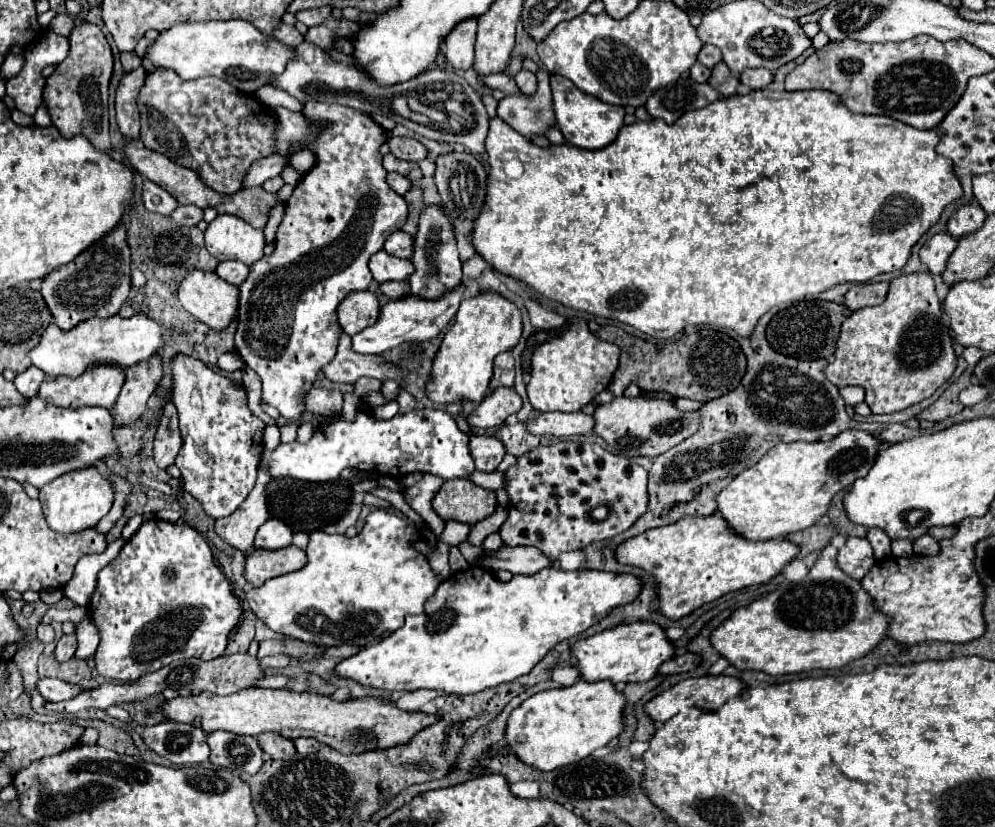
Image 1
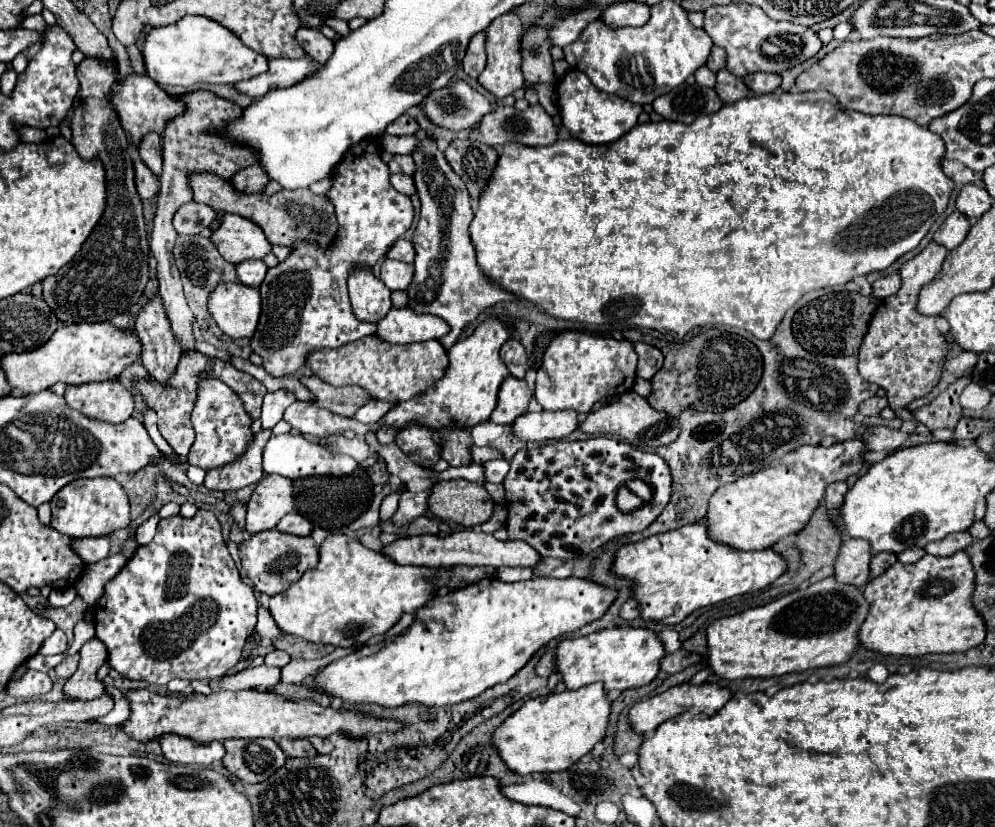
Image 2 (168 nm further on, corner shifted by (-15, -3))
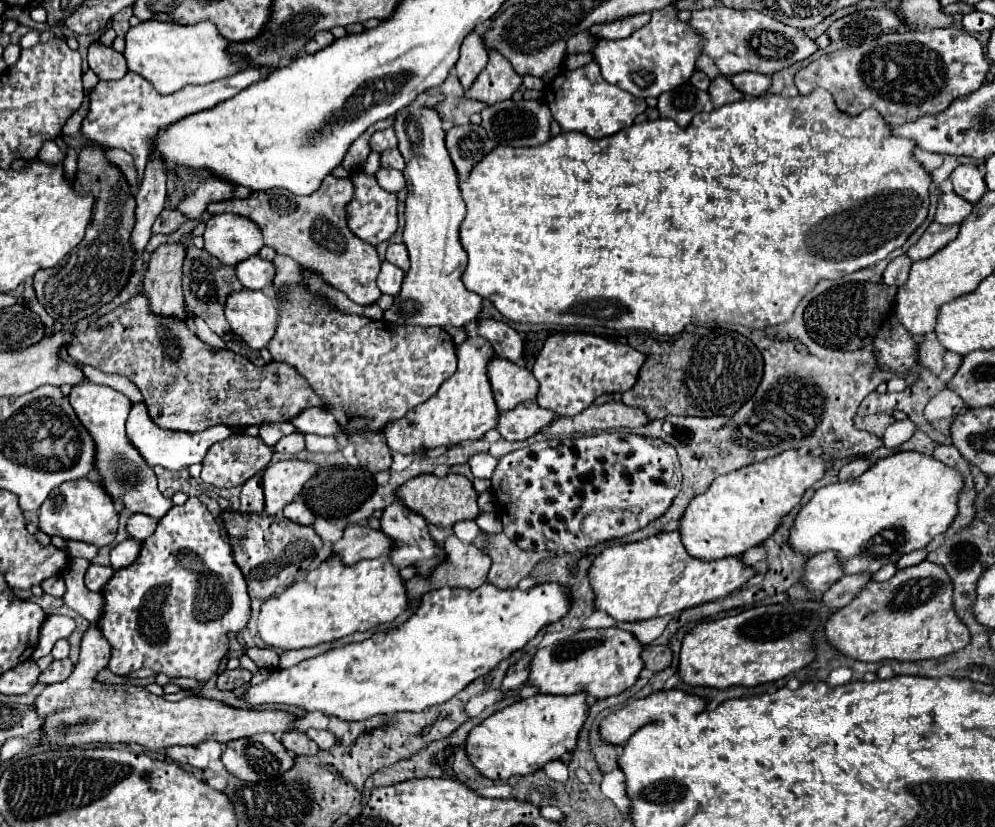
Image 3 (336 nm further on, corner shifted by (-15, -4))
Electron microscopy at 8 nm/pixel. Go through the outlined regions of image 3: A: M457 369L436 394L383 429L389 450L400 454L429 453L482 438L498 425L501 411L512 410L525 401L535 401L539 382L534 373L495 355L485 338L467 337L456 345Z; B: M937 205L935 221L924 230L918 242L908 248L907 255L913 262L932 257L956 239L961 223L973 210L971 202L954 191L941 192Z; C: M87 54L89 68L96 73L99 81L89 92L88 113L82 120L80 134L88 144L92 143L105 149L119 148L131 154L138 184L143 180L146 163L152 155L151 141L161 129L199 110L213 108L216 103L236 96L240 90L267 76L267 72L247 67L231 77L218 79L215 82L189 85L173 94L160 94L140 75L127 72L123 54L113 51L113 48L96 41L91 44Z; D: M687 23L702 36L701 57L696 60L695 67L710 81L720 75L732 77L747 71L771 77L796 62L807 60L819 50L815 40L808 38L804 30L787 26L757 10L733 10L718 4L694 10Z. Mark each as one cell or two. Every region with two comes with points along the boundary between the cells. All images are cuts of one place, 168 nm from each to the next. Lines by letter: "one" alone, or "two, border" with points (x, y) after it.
A: two, border (494, 354), (486, 364), (486, 375), (492, 390), (493, 399), (500, 411)
B: two, border (935, 221), (945, 225), (960, 225)
C: two, border (127, 73), (119, 79), (99, 80)
D: two, border (701, 54), (705, 53), (713, 61), (721, 74)

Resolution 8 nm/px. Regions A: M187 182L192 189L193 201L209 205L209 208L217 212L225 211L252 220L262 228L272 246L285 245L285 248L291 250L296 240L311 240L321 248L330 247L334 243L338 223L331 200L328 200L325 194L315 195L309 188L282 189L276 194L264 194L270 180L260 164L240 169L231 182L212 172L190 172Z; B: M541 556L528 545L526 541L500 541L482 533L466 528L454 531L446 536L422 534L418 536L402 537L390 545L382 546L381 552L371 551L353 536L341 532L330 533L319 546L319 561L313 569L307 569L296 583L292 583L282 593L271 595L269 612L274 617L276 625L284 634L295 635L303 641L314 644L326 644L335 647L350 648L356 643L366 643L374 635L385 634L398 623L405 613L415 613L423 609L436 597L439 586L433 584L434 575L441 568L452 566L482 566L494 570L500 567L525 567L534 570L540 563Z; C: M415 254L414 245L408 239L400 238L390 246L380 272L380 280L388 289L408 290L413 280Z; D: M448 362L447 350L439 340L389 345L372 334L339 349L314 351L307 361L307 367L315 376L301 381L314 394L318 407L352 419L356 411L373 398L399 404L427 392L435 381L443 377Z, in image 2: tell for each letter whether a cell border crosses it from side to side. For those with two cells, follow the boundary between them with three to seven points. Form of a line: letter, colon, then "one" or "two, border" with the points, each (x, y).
A: two, border (231, 182), (232, 186), (238, 191), (249, 193), (263, 192)
B: two, border (381, 551), (397, 563), (434, 567), (437, 571)
C: two, border (387, 258), (395, 258), (412, 264)
D: two, border (315, 376), (333, 386), (357, 384), (372, 398)

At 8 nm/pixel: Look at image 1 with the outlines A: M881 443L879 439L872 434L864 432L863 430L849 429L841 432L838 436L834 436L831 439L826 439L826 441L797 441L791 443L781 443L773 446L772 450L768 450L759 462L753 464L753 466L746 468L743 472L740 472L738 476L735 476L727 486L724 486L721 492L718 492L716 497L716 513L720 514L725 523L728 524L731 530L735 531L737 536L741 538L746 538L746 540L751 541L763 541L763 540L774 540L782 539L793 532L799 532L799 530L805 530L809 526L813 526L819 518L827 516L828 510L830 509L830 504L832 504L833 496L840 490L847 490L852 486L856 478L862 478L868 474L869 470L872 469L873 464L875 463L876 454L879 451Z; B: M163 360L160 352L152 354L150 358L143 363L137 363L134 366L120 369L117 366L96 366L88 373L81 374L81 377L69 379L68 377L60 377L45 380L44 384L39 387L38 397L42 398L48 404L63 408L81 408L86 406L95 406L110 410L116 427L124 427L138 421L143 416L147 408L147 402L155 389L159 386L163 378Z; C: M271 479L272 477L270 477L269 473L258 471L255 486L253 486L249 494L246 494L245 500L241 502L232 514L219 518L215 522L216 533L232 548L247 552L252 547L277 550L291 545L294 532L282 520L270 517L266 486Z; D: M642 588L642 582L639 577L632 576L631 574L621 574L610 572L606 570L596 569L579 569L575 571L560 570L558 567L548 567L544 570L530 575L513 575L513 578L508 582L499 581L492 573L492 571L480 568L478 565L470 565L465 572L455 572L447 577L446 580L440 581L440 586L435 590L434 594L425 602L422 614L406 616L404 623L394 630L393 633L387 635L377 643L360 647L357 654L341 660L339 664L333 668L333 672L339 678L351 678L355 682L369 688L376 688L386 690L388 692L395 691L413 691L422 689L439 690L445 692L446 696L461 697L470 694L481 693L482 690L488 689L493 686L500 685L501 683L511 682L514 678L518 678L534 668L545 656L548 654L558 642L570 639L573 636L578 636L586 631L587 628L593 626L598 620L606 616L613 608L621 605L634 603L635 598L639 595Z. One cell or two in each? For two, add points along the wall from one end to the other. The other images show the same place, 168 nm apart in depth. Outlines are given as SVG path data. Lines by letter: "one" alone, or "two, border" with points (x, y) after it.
A: one
B: two, border (124, 369), (124, 382), (112, 407), (109, 409)
C: two, border (270, 519), (267, 519), (256, 530), (252, 543), (253, 546)
D: one

